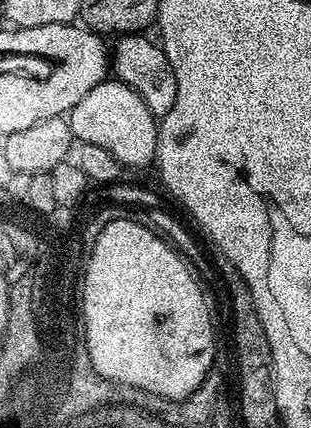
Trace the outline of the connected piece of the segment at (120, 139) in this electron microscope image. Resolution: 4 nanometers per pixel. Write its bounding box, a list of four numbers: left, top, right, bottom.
[67,81,158,168]

